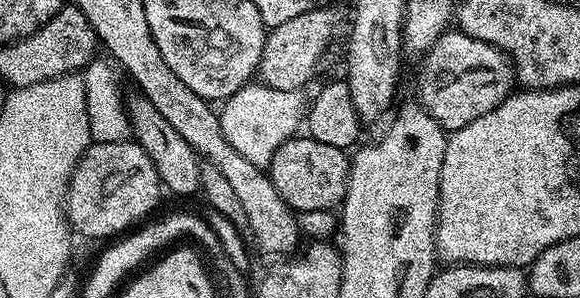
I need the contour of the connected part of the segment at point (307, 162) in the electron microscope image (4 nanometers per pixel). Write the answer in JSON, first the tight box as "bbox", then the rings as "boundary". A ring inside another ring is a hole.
{"bbox":[268,136,350,211],"boundary":[[[295,136],[280,144],[280,148],[276,148],[276,156],[272,156],[268,173],[272,180],[272,188],[280,192],[280,196],[290,205],[291,210],[333,211],[341,207],[342,199],[346,196],[350,158],[347,151],[332,148],[332,144],[320,144],[320,140],[309,136]]]}

